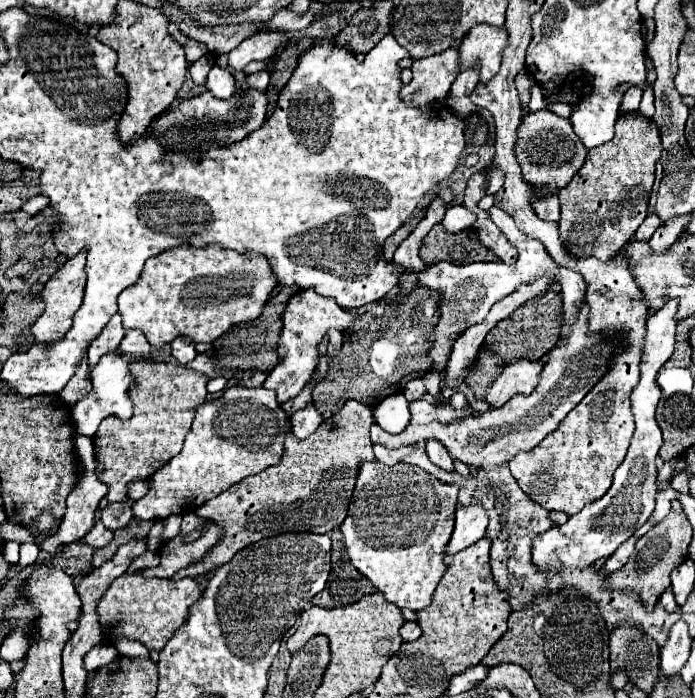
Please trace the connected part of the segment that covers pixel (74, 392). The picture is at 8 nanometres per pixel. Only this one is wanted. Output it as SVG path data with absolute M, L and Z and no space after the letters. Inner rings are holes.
M83 358L81 366L77 368L77 374L67 382L65 390L61 392L61 398L63 398L69 406L73 406L73 404L77 404L81 398L85 398L91 390L93 390L93 386L91 386L91 380L89 380L89 376L87 376L87 358Z

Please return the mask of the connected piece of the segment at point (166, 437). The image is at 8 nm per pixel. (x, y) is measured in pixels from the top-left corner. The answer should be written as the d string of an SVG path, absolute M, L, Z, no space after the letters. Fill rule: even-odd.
M133 360L129 362L133 386L129 398L133 402L133 418L121 420L107 416L101 420L97 434L93 436L95 464L103 466L99 480L109 486L107 502L123 502L127 498L127 486L137 480L149 480L173 454L183 446L187 432L191 430L193 414L207 398L207 376L189 370L173 362L157 360Z

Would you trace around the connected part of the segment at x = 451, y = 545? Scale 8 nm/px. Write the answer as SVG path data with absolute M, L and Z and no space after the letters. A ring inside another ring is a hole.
M465 506L455 512L455 530L445 546L445 556L455 556L463 548L483 538L487 528L487 514L481 506Z

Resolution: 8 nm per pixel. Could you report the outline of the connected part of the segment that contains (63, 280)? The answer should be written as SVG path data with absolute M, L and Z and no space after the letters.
M77 254L75 258L67 260L45 284L43 292L41 292L41 300L45 304L45 312L37 318L37 322L31 324L31 334L35 338L35 342L43 344L43 346L51 346L53 342L57 342L59 338L63 338L67 334L67 330L73 324L73 316L75 310L81 306L81 298L83 298L83 286L85 286L85 254Z

